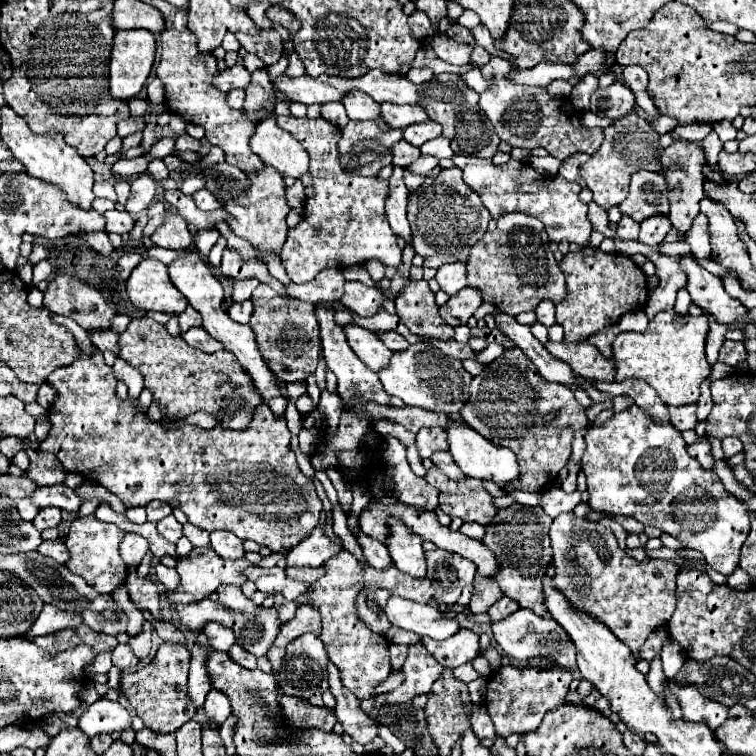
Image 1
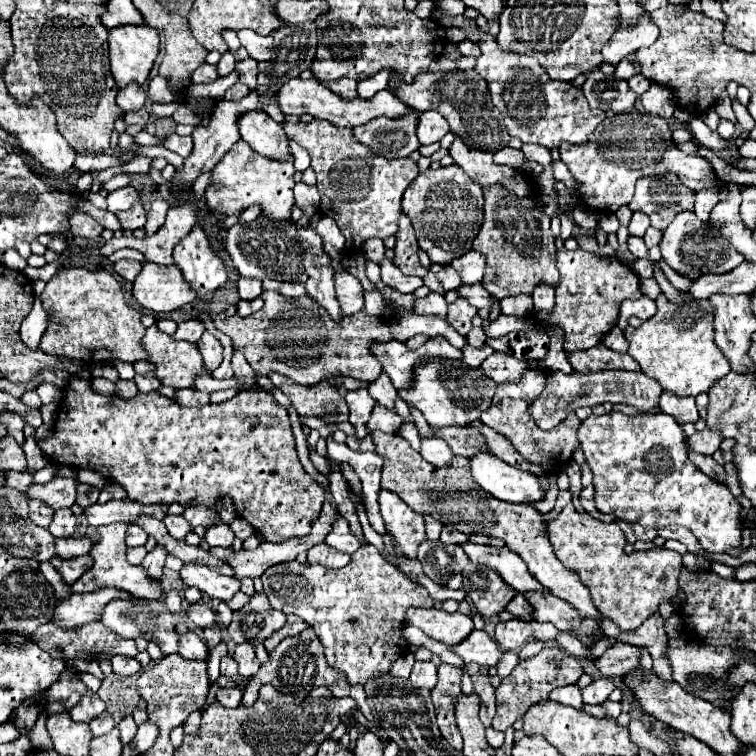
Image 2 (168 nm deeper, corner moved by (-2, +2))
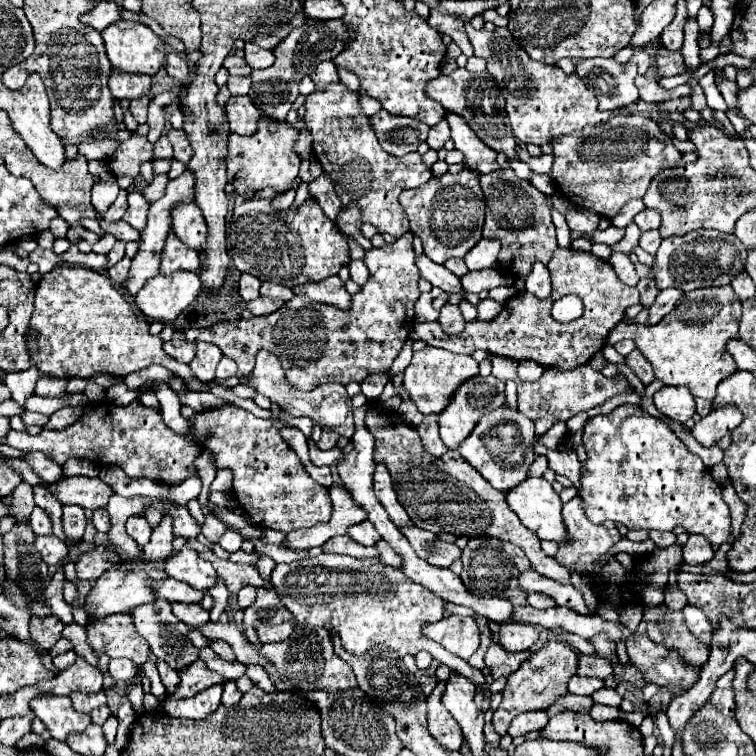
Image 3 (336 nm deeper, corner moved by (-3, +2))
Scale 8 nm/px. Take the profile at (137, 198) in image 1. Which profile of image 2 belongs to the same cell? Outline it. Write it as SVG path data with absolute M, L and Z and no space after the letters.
M123 187L123 189L117 189L113 193L107 195L107 203L109 203L109 211L115 213L115 211L127 211L131 209L131 205L135 205L135 201L141 199L141 193L135 189L135 187Z

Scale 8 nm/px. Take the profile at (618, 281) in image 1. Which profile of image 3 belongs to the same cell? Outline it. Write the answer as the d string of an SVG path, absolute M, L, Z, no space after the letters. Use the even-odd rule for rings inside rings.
M556 249L550 263L548 263L550 275L552 275L552 293L550 299L538 299L528 291L522 291L508 299L492 321L478 321L466 323L464 331L460 335L446 335L440 327L440 323L416 323L410 339L412 341L426 341L432 347L440 347L452 353L460 355L472 355L476 349L490 351L492 355L508 357L514 361L536 361L542 367L558 367L558 369L576 369L580 365L586 365L604 345L608 333L624 319L624 311L640 303L638 289L624 285L612 265L604 259L594 257L592 253L582 253L574 249ZM566 295L578 295L584 301L584 315L578 321L572 323L558 323L550 315L550 307L554 301L566 297Z

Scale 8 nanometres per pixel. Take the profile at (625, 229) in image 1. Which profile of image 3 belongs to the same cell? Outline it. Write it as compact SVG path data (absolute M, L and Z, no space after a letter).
M644 209L634 217L634 223L640 227L640 231L650 231L660 227L660 213L656 209Z

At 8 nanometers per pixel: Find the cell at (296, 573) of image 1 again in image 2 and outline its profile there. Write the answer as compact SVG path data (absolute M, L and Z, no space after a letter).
M325 543L315 545L311 551L307 551L307 563L319 563L325 569L339 569L345 567L349 563L349 555L347 553L339 553L329 549Z

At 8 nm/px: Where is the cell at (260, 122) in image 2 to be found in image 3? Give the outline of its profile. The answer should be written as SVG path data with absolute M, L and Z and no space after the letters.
M248 95L244 97L230 97L224 105L228 123L232 133L238 135L252 135L256 131L256 123L262 117L262 111L250 101Z

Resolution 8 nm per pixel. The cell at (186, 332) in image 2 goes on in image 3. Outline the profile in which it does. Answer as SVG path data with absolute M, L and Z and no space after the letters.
M176 331L174 337L172 337L168 343L164 343L164 351L166 351L170 357L176 357L176 361L186 361L186 363L190 363L192 357L194 357L194 353L196 353L196 345L184 341L182 331Z

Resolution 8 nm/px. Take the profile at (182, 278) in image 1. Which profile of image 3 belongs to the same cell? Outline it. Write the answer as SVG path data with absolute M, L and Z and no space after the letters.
M194 201L172 209L172 231L182 243L190 245L194 251L200 251L206 241L206 223Z

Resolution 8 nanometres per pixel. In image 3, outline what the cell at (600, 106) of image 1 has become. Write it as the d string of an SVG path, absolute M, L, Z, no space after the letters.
M588 59L576 63L576 73L582 77L584 85L596 93L600 111L620 109L638 101L638 89L634 85L636 67L630 63Z

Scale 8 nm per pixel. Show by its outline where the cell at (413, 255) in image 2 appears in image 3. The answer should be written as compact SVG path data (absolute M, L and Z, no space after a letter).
M408 231L394 243L372 247L364 253L370 277L360 291L352 295L352 305L346 311L296 295L270 315L216 323L208 329L186 329L184 339L190 343L206 341L220 347L224 357L236 361L236 377L250 377L256 353L268 349L280 359L288 383L300 391L330 381L340 385L348 385L350 381L360 383L368 375L388 373L414 325L414 303L420 297L420 275L414 265L412 237Z

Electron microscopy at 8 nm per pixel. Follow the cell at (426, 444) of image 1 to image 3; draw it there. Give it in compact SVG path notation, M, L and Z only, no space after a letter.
M508 405L498 407L496 411L484 415L472 435L458 447L460 455L500 493L508 493L520 485L520 481L528 479L528 469L534 455L534 425L530 417L524 417L516 409L508 409Z

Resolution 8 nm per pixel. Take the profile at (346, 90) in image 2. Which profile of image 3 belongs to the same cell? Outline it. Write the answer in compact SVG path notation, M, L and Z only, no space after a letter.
M322 61L316 71L312 73L312 81L316 83L318 89L326 87L328 83L336 83L338 81L338 73L336 73L336 65L332 61Z

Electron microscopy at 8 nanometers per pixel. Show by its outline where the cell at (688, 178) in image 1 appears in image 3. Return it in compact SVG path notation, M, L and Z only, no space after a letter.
M694 231L684 237L668 237L662 241L658 253L654 255L652 279L656 289L680 289L682 293L700 289L700 287L720 287L728 285L738 273L744 271L746 249L730 233L718 231Z

